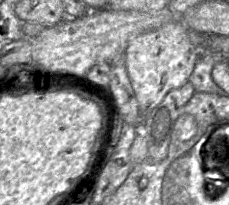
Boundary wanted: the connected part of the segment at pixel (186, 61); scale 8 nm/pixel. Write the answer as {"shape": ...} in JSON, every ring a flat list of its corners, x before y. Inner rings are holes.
{"shape":[[181,21,166,23,134,38,126,49,126,69,141,113,151,112,169,91,188,82,198,59,191,32]]}

